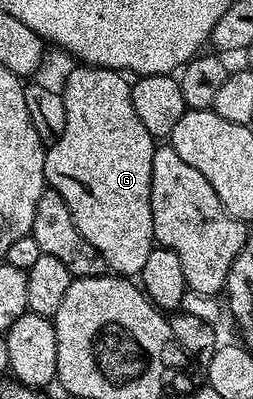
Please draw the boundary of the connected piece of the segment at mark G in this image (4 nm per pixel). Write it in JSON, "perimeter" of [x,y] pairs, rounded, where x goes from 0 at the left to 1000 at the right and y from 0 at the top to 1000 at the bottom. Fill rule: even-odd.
{"perimeter":[[[304,165],[241,213],[257,256],[257,326],[182,373],[174,454],[273,516],[304,576],[415,647],[427,674],[490,697],[545,694],[573,667],[601,622],[617,619],[605,586],[605,526],[597,524],[597,429],[605,386],[621,368],[617,343],[573,326],[542,276],[526,276],[522,203],[490,183],[439,170]]]}

